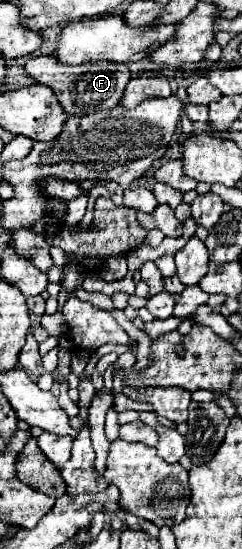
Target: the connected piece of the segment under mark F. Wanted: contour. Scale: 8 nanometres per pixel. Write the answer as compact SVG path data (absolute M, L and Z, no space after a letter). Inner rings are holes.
M55 55L31 57L25 63L25 73L31 75L37 83L49 85L59 97L59 103L63 105L63 109L67 109L67 113L71 115L89 115L89 113L119 105L125 85L131 79L131 73L125 63L95 61L89 65L65 65Z

